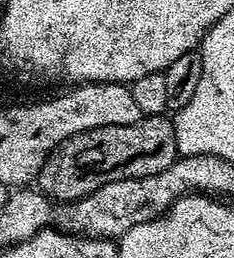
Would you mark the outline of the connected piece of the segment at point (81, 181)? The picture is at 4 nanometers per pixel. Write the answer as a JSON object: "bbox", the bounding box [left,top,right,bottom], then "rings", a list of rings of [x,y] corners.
{"bbox":[35,114,179,204],"rings":[[[146,114],[135,124],[91,128],[59,144],[47,156],[35,182],[42,194],[60,204],[74,202],[111,180],[131,180],[163,172],[179,155],[175,144],[174,119],[165,114]]]}

